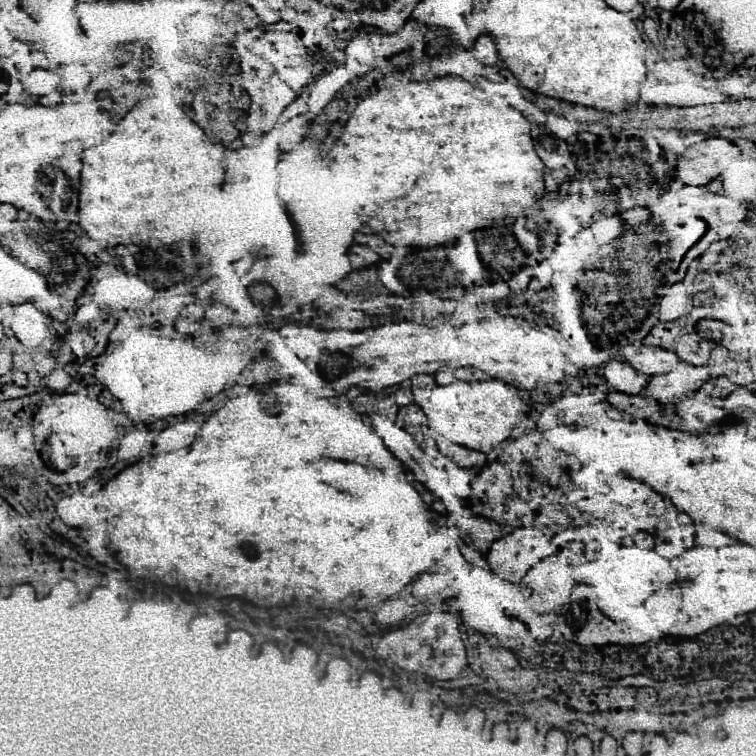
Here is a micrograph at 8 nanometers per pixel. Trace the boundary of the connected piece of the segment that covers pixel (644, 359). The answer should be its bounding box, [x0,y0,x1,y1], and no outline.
[622,343,680,375]

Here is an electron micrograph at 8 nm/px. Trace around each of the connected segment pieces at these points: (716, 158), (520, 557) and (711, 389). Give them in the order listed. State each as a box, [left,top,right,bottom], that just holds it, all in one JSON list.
[[672,137,738,187],[488,525,554,585],[702,377,736,399]]

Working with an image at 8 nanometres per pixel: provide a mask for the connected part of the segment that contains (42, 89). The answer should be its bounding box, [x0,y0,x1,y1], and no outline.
[24,67,60,97]

